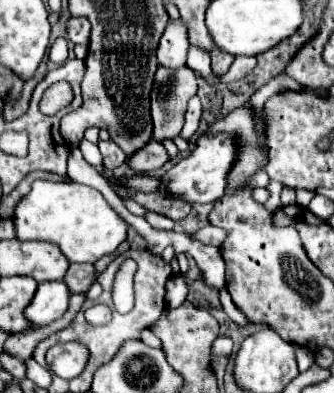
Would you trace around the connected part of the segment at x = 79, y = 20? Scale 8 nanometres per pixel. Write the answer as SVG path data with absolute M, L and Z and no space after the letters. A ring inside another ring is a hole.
M71 17L65 39L71 43L89 43L89 21L85 17Z

